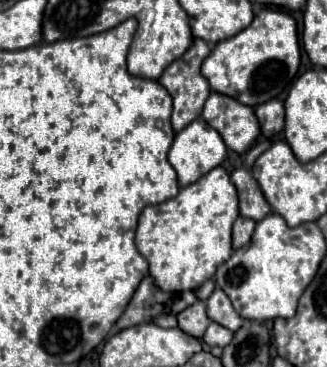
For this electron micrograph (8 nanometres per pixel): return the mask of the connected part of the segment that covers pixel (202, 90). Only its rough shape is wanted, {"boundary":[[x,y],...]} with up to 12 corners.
{"boundary":[[205,40],[171,62],[159,84],[173,98],[171,124],[183,130],[197,120],[209,82],[201,64]]}

